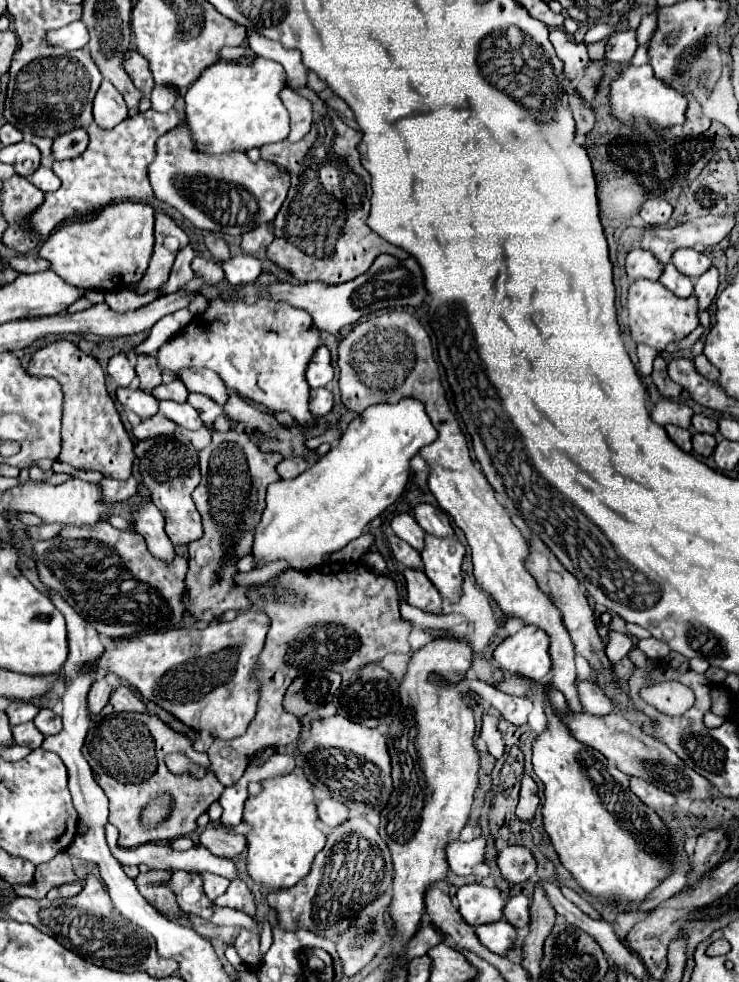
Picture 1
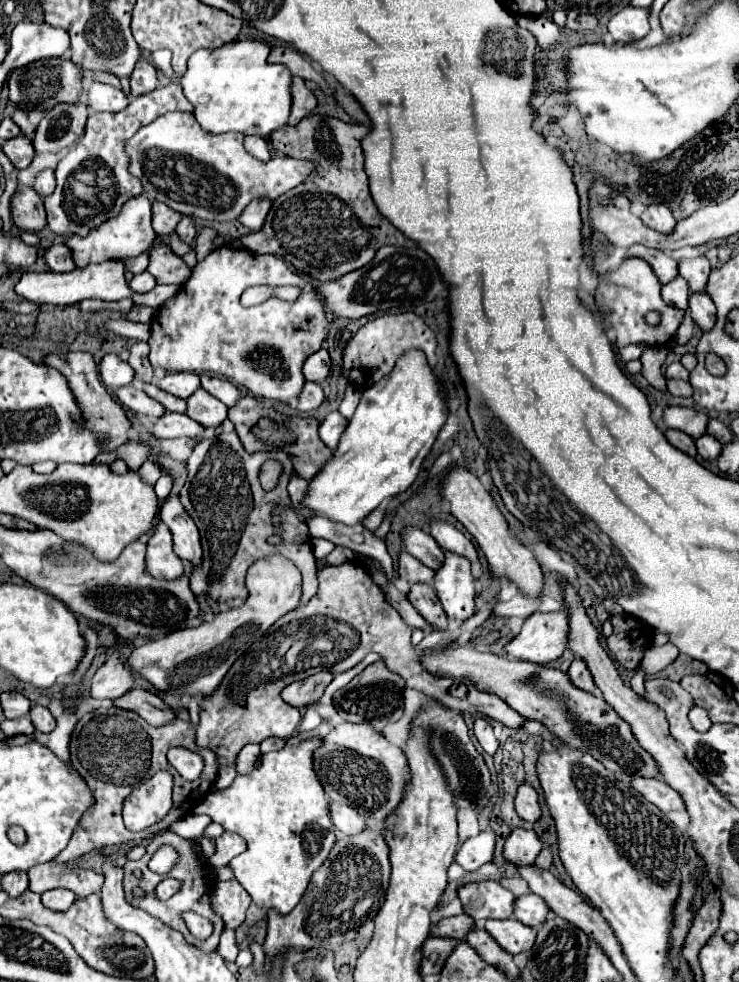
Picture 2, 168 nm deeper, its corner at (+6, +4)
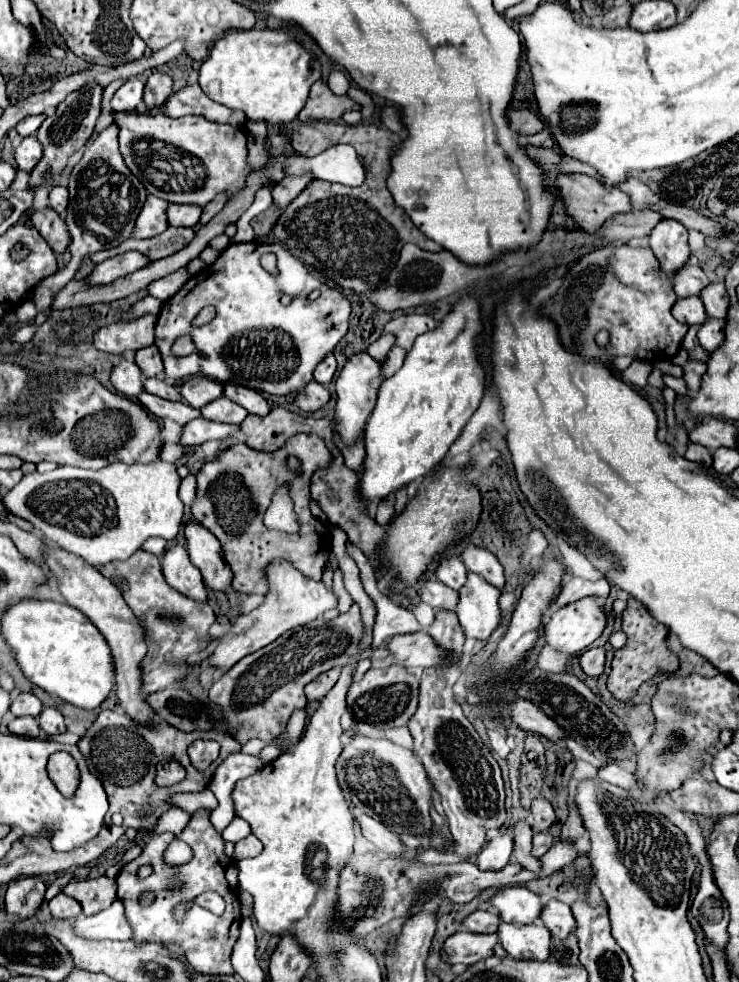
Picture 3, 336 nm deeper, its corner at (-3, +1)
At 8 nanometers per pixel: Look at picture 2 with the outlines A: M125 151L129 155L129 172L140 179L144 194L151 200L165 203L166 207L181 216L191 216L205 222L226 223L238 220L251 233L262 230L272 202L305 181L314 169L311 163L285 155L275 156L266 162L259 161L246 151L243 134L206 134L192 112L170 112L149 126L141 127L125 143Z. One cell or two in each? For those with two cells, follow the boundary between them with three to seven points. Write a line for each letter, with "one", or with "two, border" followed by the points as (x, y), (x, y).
A: two, border (271, 202), (267, 198), (255, 198), (240, 213), (238, 219)

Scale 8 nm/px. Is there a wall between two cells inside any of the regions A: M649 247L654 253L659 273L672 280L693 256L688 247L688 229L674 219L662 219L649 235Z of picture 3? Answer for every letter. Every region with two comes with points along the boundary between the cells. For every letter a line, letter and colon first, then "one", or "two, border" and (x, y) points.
A: one

